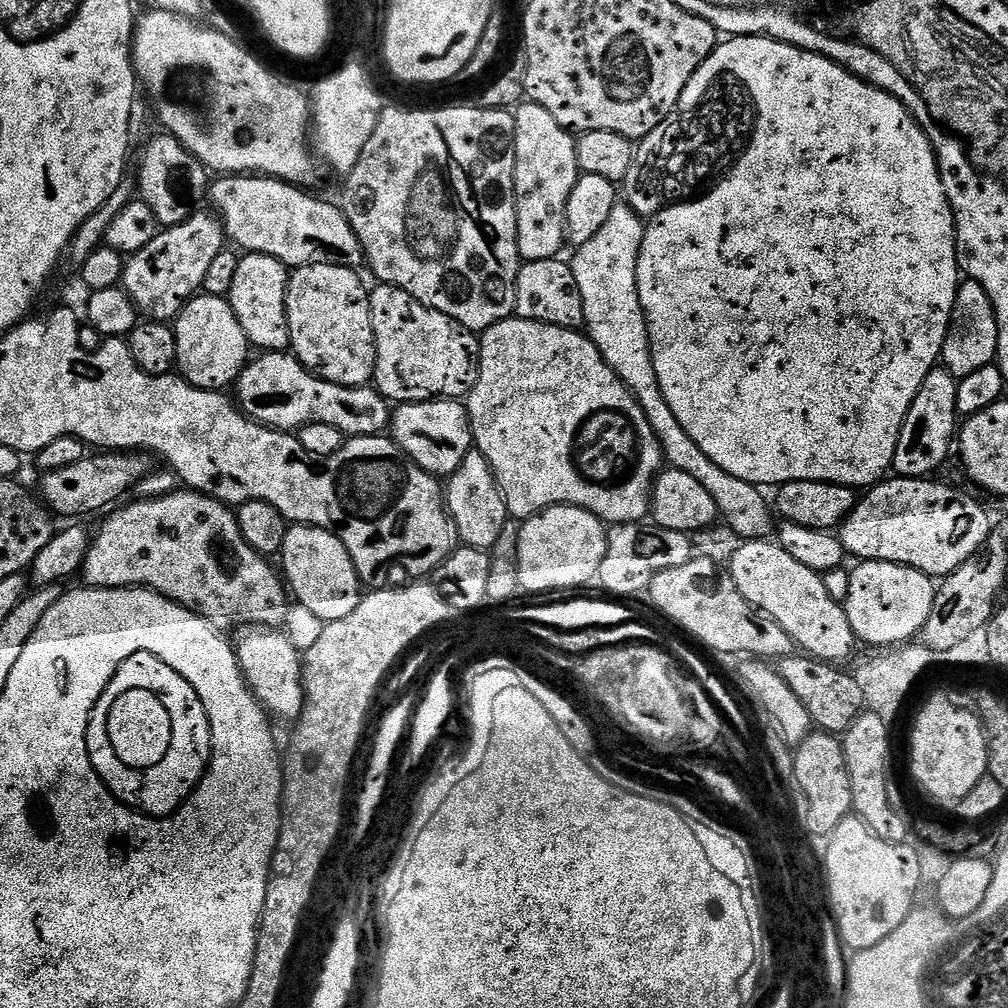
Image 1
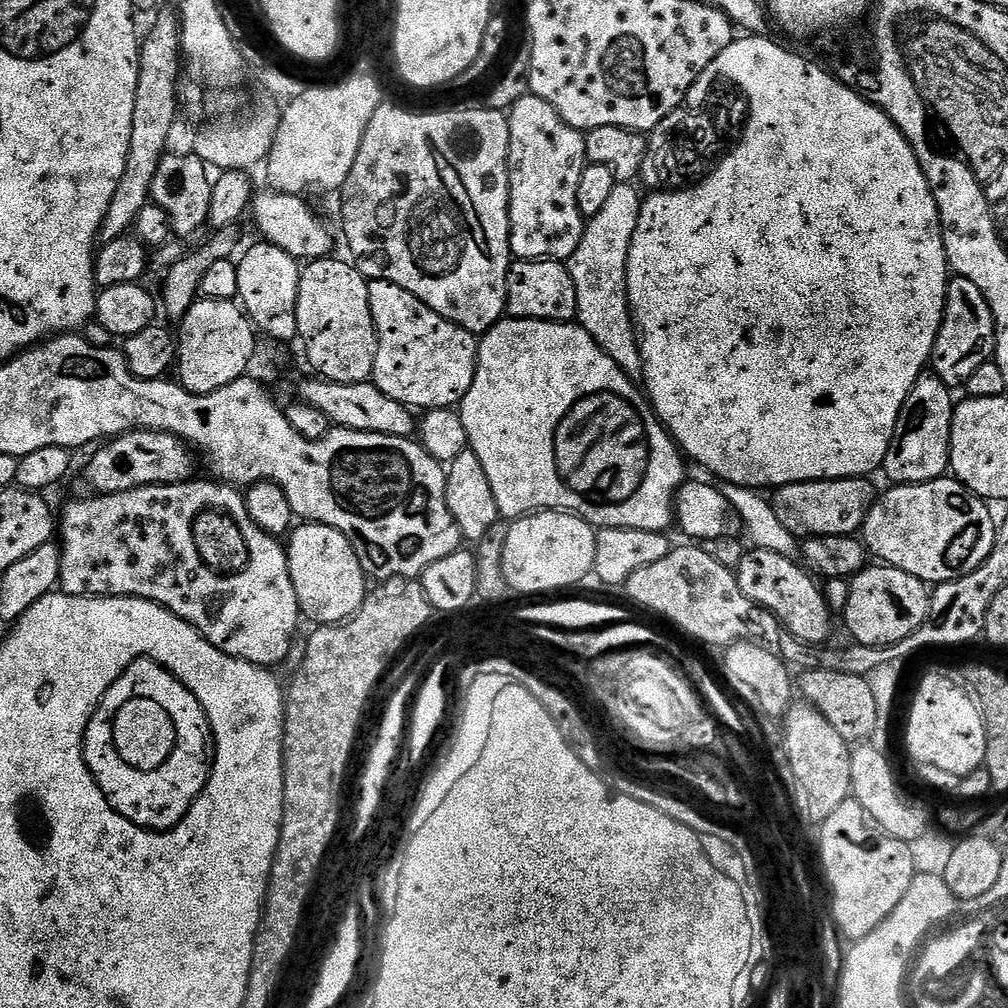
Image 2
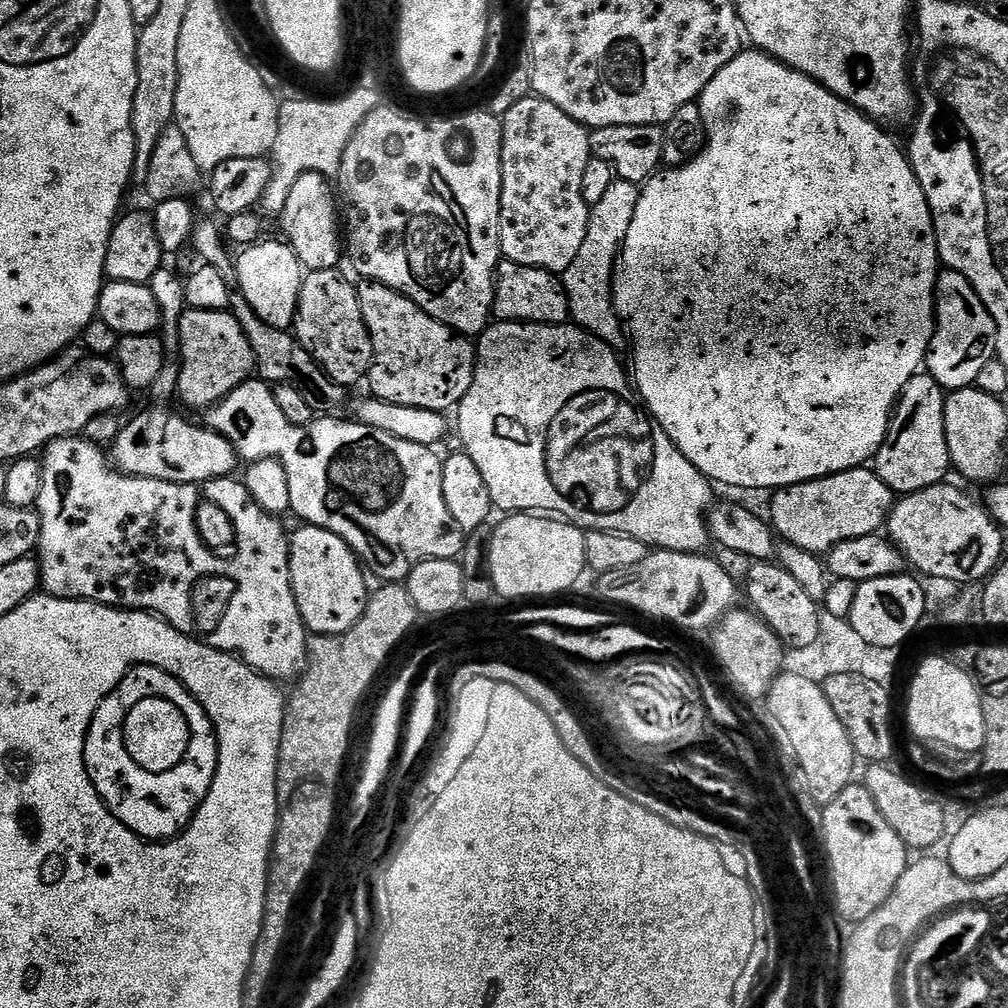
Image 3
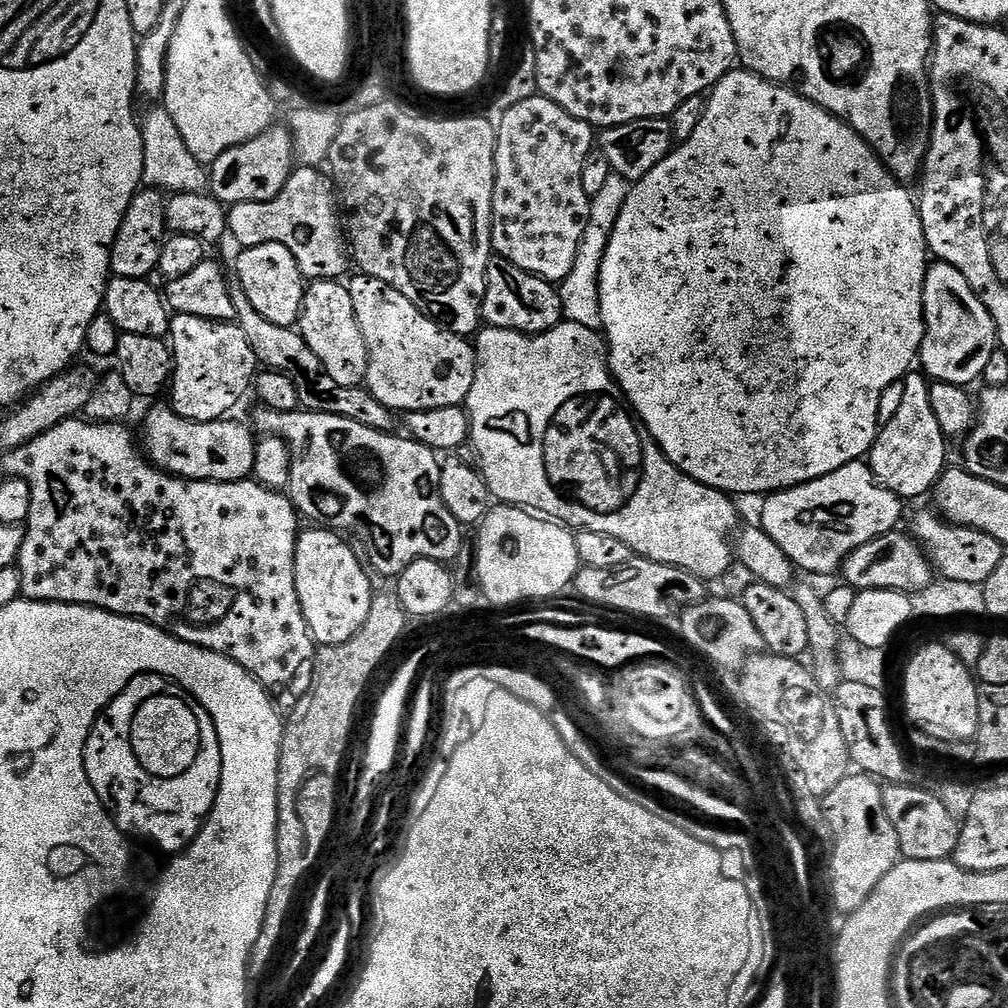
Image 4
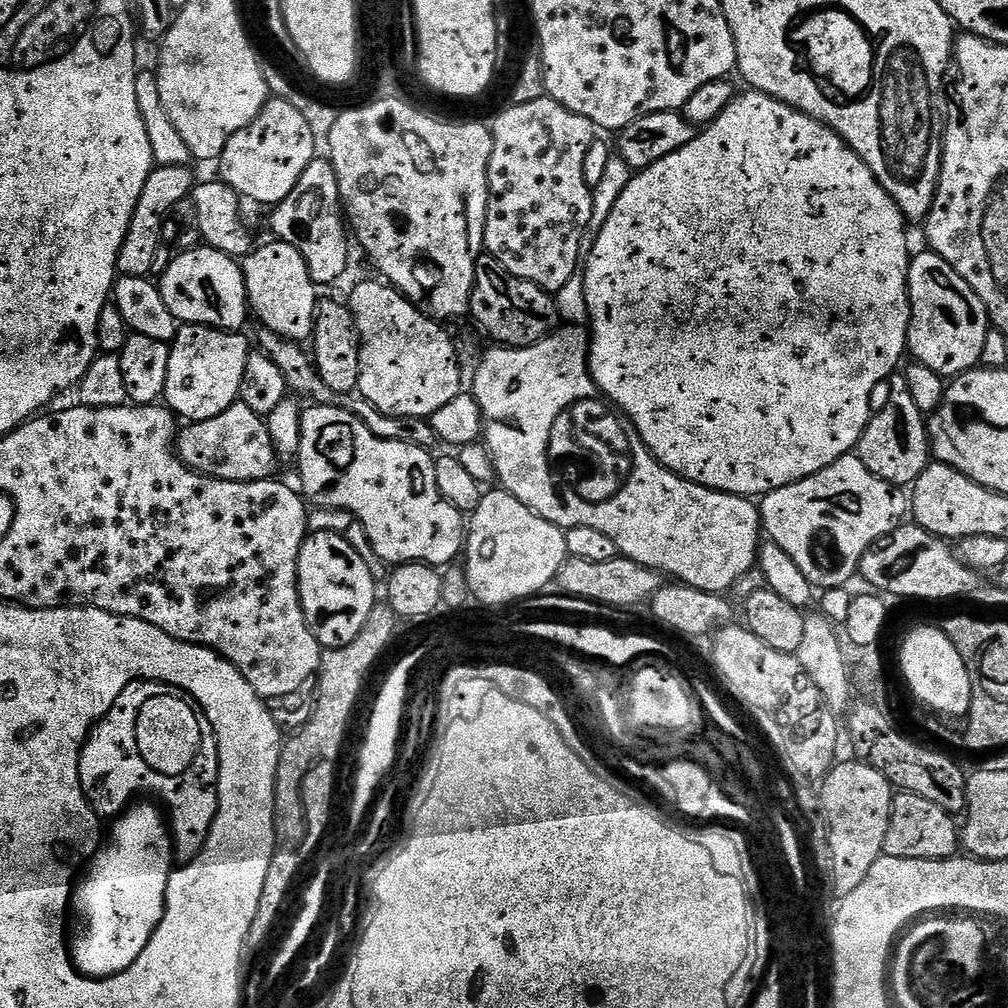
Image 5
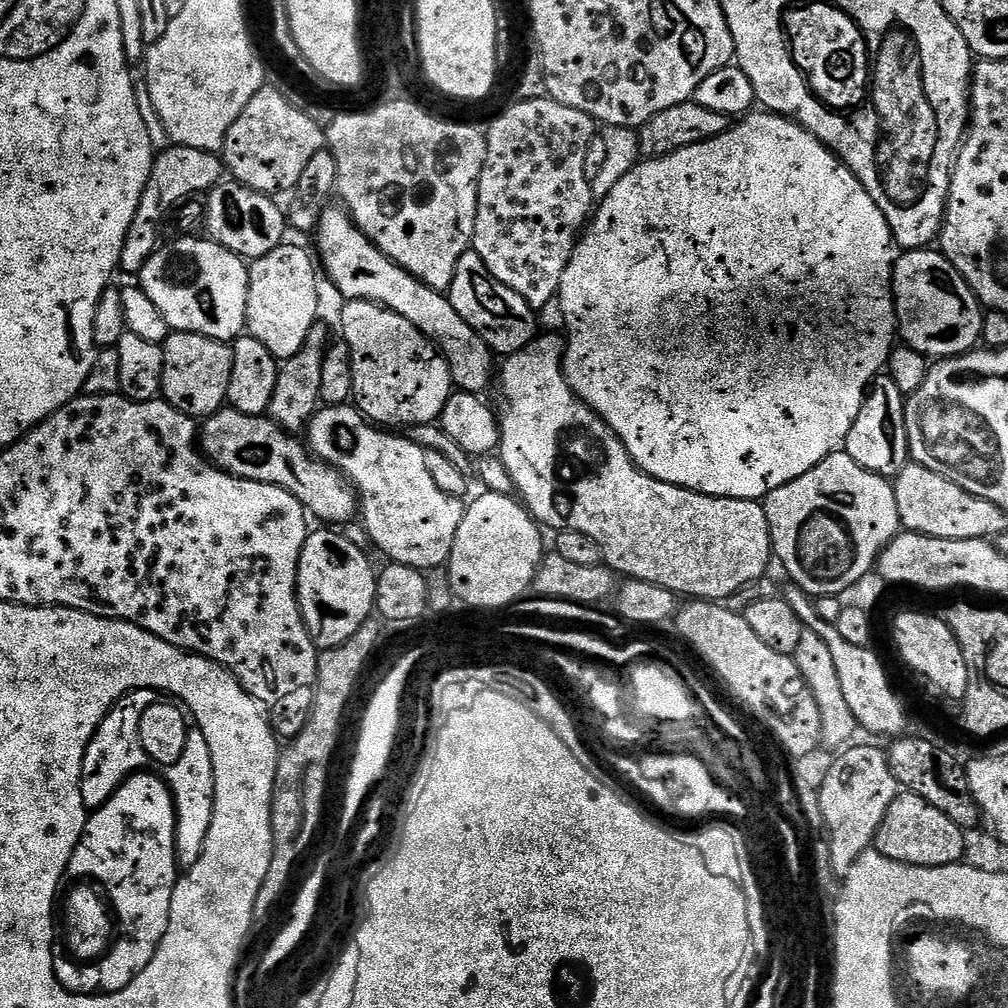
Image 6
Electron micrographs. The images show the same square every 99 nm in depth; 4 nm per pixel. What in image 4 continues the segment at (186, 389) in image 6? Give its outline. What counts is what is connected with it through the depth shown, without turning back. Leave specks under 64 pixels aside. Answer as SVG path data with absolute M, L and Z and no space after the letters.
M173 315L170 320L172 379L170 407L194 422L225 419L244 395L249 395L258 371L258 361L240 325L197 316Z

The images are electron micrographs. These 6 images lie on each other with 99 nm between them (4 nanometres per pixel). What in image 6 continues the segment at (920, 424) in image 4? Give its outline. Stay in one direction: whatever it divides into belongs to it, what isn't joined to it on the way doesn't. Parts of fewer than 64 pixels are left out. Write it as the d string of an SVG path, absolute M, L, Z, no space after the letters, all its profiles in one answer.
M881 374L876 377L864 397L864 405L858 418L854 418L854 426L850 426L850 434L846 434L843 447L843 451L847 452L850 458L854 458L854 462L858 462L858 466L885 478L895 478L910 463L904 417L905 403L905 393L898 390L891 375Z

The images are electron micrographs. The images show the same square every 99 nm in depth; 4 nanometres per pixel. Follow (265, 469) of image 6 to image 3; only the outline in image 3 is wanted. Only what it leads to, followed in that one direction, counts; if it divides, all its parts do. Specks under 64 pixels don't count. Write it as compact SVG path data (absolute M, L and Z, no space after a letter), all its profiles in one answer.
M148 408L140 412L132 421L121 427L116 439L110 444L110 460L117 472L124 472L127 476L141 476L165 480L175 484L199 484L201 486L209 480L223 480L231 477L238 465L238 457L234 446L222 434L218 434L210 427L191 424L183 420L176 412L168 408Z

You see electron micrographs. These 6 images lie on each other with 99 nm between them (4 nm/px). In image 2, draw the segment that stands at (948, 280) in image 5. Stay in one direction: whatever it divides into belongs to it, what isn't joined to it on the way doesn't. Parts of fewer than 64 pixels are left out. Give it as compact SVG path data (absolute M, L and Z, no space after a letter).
M953 275L946 290L942 326L934 342L931 371L935 372L938 378L942 378L946 385L963 386L970 374L978 370L978 366L993 359L995 350L996 323L982 290L978 290L978 286L974 286L974 282L970 282L965 276Z

